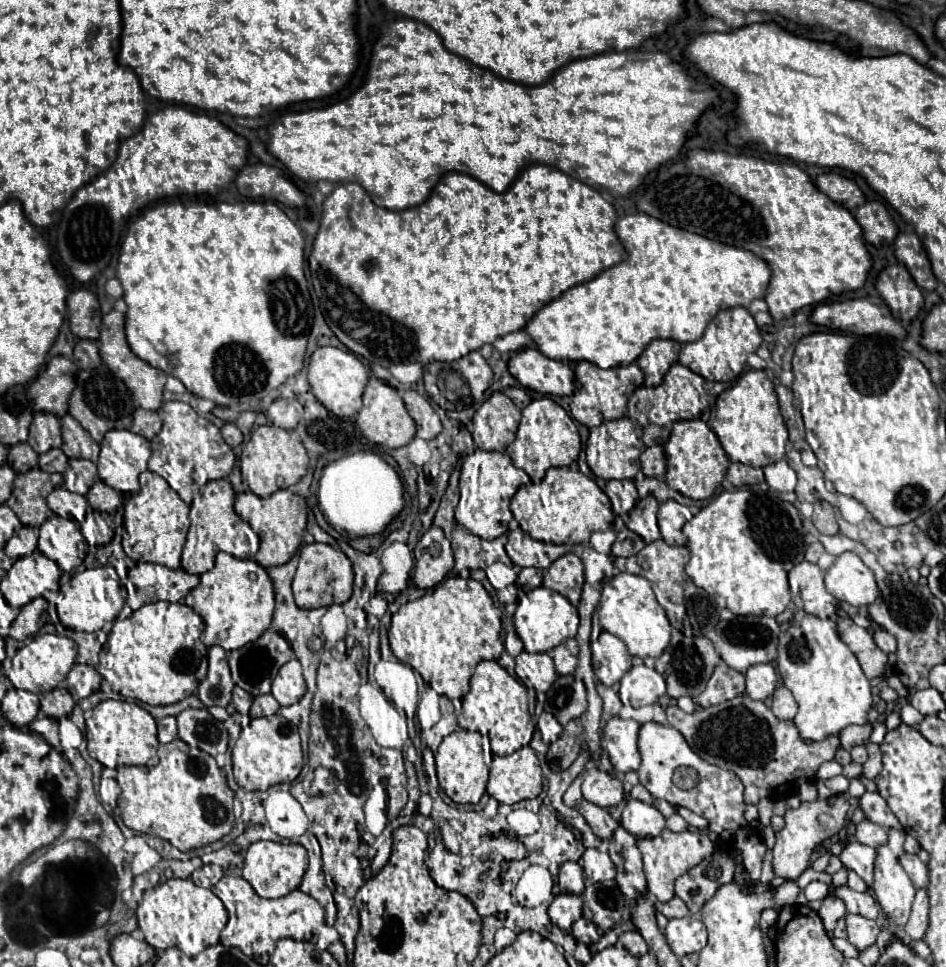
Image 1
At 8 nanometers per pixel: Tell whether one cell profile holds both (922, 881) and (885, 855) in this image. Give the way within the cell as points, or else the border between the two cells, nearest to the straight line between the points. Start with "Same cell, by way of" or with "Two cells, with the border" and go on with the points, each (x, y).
Two cells, with the border (905, 853), (899, 861), (906, 874), (910, 877), (914, 888), (917, 889)

